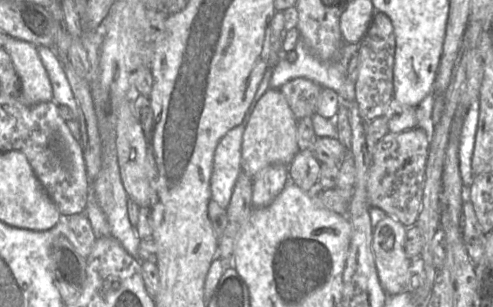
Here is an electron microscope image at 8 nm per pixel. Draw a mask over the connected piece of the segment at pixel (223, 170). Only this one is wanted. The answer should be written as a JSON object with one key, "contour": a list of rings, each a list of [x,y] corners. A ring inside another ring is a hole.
{"contour":[[[268,67],[243,121],[238,126],[229,130],[216,147],[210,189],[212,199],[224,209],[227,209],[230,203],[234,187],[241,173],[241,147],[244,130],[255,105],[264,93],[271,89],[271,77],[272,68]]]}

